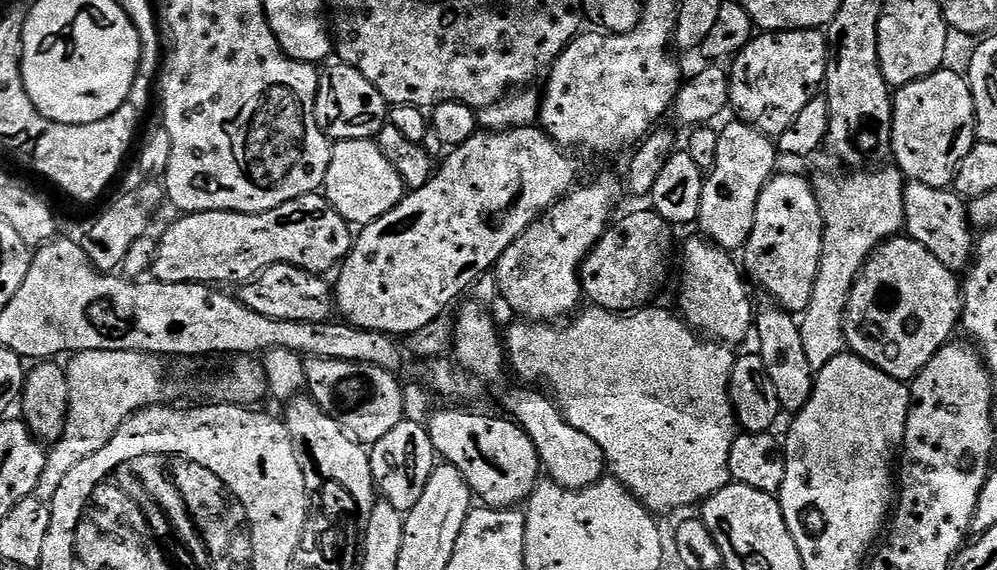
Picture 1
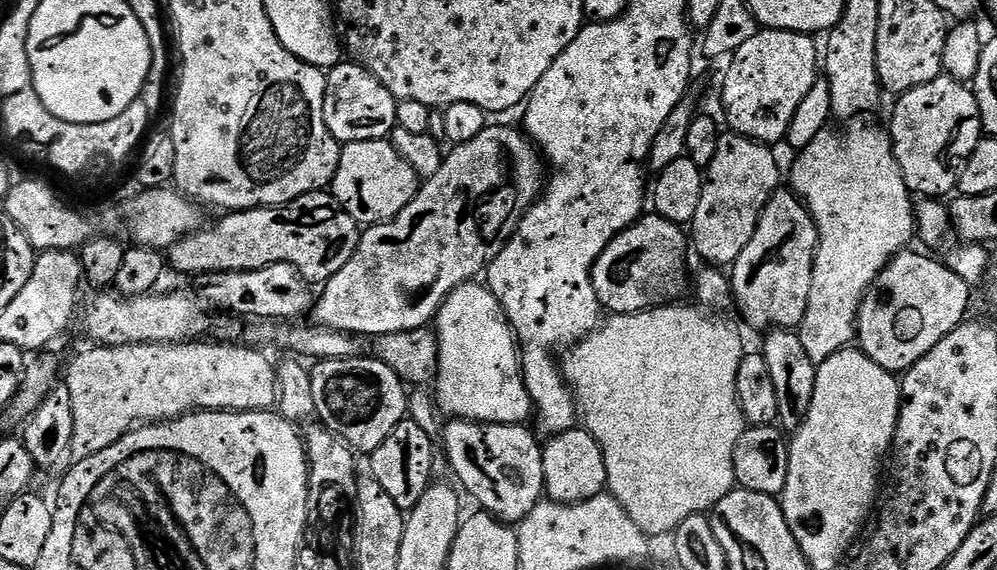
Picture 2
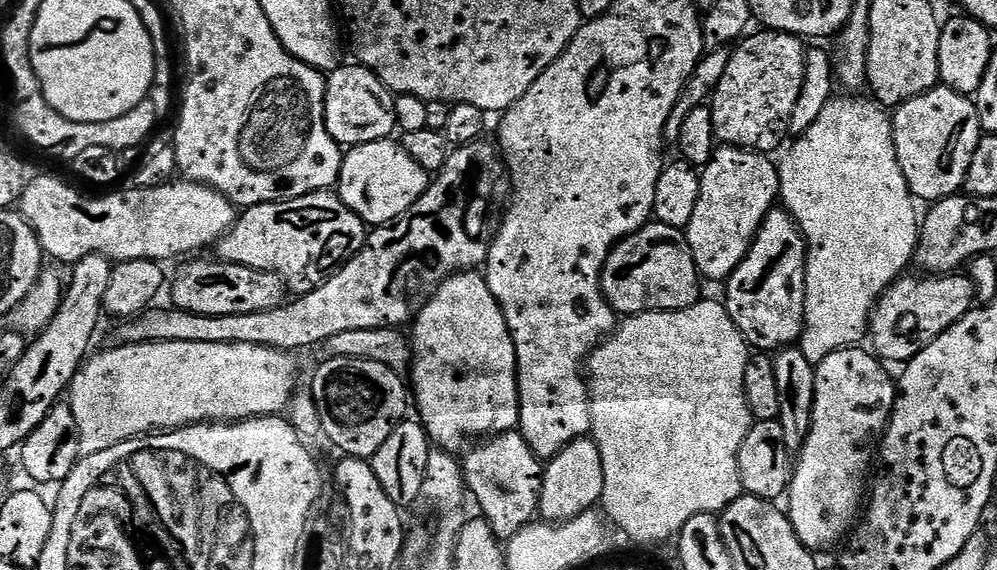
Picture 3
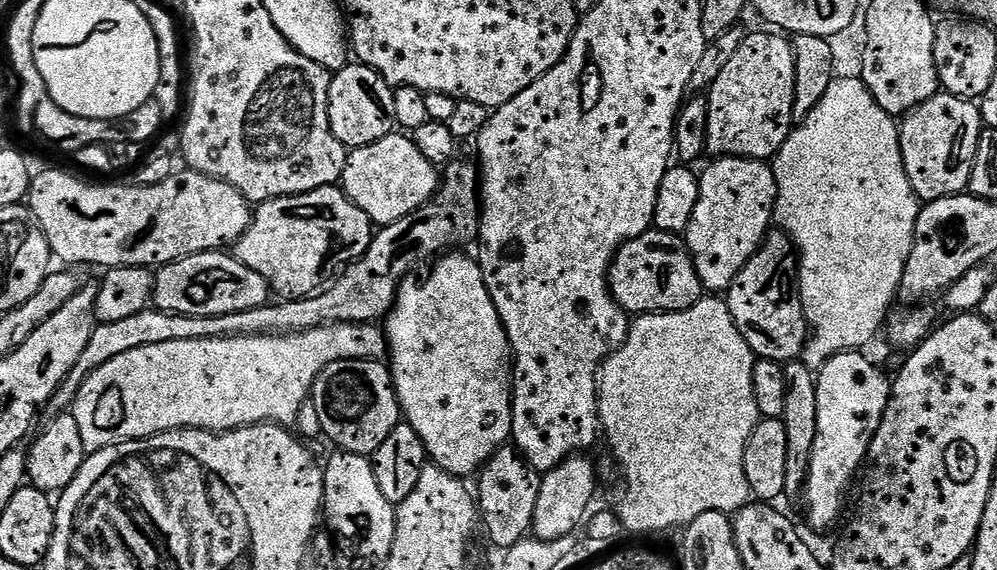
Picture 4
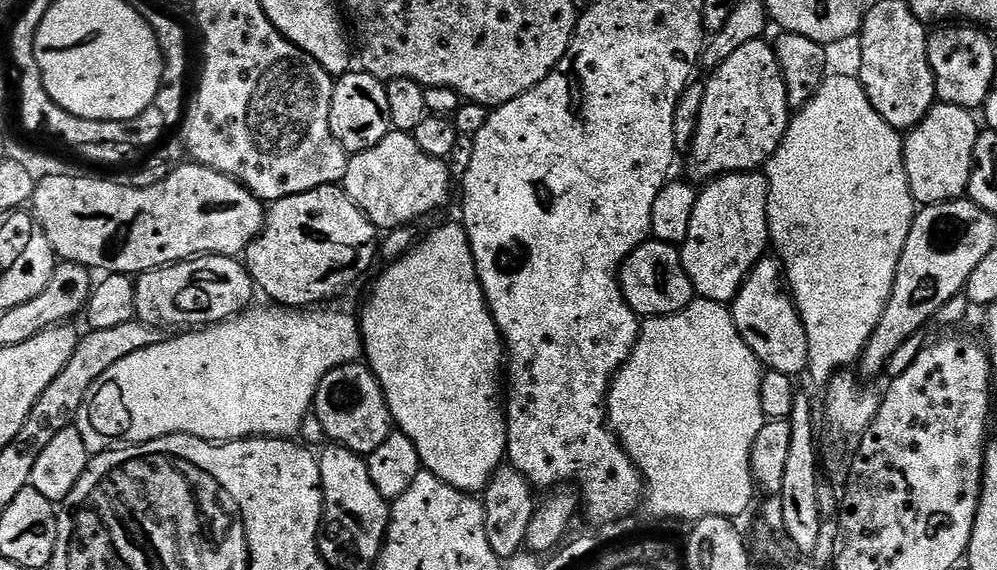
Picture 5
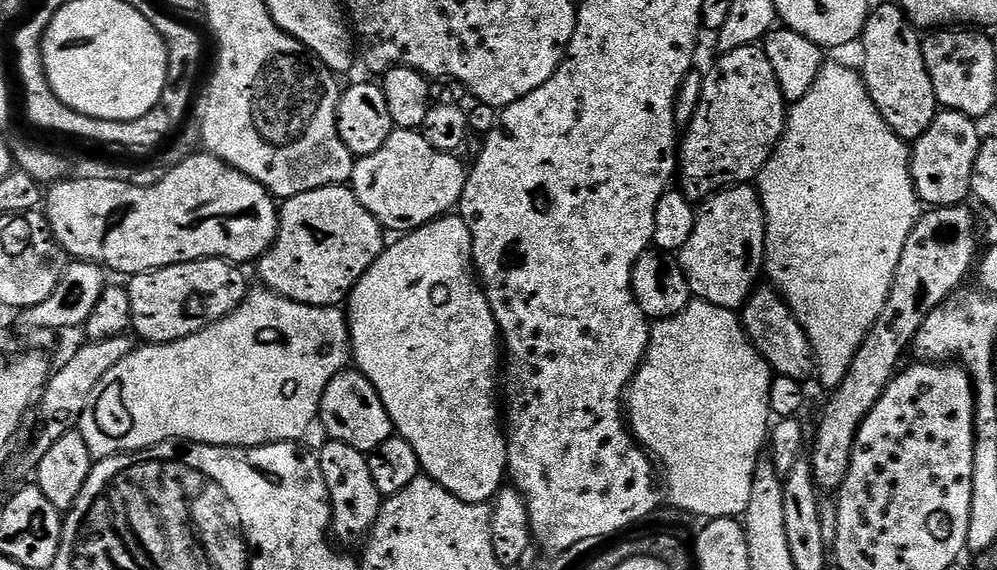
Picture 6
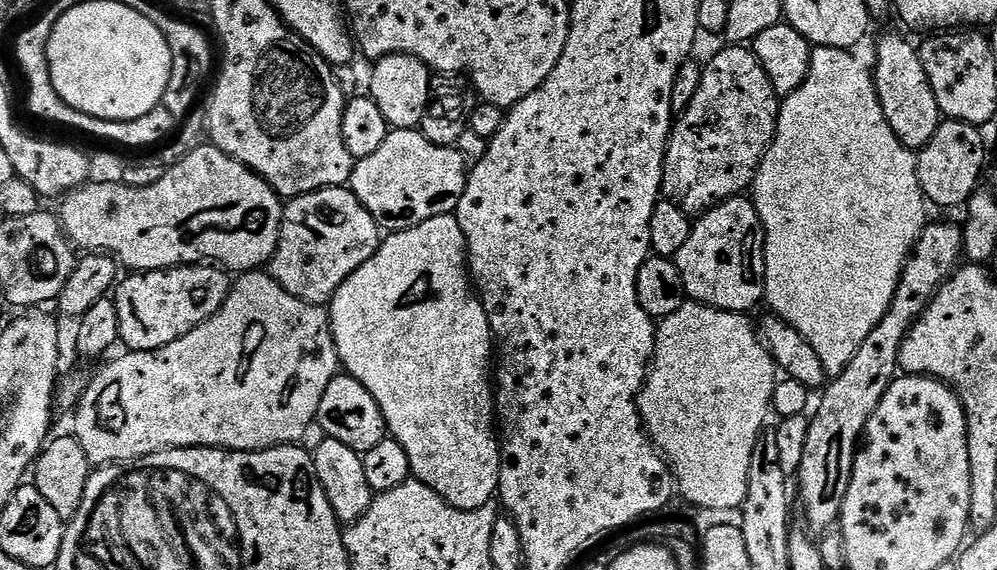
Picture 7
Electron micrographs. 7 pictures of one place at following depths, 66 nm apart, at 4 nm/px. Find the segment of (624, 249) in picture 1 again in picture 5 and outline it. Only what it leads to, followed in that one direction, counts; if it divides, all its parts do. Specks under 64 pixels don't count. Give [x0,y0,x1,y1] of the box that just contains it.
[620,238,692,318]

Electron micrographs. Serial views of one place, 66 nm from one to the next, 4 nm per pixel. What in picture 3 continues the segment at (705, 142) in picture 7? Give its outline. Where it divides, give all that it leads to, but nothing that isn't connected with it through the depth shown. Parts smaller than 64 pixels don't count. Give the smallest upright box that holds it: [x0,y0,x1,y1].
[710,31,806,154]

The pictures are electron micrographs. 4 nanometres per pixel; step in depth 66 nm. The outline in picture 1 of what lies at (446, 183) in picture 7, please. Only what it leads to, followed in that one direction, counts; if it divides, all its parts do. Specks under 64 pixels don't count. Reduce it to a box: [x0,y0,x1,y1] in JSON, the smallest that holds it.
[322,139,406,226]

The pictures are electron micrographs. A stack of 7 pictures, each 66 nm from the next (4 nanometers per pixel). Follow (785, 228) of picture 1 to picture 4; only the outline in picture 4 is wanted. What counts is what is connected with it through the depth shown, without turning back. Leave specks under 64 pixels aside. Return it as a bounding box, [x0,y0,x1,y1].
[726,231,810,364]

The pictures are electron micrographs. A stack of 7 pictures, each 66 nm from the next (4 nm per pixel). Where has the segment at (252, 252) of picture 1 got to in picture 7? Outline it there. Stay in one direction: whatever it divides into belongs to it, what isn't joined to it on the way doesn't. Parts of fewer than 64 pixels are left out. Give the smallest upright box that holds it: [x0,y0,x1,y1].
[270,187,381,306]

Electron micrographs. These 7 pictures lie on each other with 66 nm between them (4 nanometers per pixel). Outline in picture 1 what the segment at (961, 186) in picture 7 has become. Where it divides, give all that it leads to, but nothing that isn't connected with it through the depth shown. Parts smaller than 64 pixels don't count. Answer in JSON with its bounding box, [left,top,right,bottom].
[890,66,978,188]

